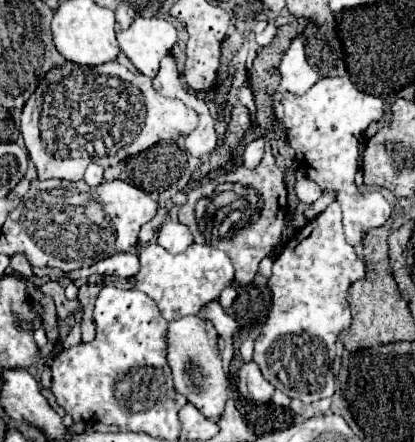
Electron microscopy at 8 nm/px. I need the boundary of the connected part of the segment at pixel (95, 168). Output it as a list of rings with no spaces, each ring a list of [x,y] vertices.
[[[92,162],[92,164],[86,168],[84,182],[86,182],[90,188],[96,188],[96,186],[100,186],[100,184],[104,182],[104,178],[102,178],[102,172],[104,172],[104,168],[102,168],[100,164]]]

